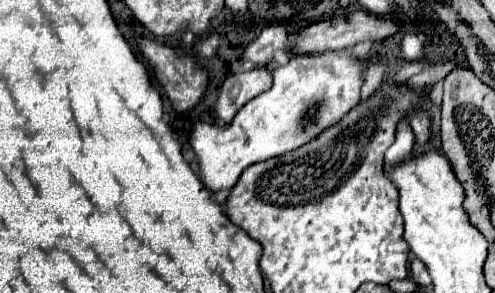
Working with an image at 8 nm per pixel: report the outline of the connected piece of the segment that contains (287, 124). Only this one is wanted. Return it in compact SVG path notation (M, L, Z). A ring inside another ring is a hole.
M351 52L295 54L285 66L273 70L273 86L249 100L229 126L195 124L189 142L199 160L203 184L211 192L233 188L247 166L291 152L311 142L331 124L337 124L359 104L367 64L367 58Z

